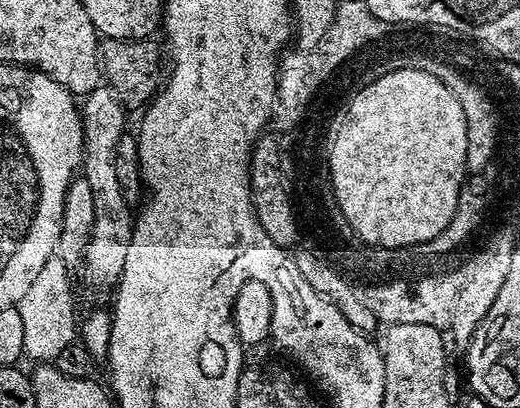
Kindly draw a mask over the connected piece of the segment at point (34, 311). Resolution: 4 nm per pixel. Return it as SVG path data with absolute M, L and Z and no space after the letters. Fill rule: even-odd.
M54 256L43 263L39 276L31 283L27 295L17 304L19 316L23 318L23 347L25 357L33 363L56 362L63 347L74 344L73 285L69 282L70 266L60 257Z

